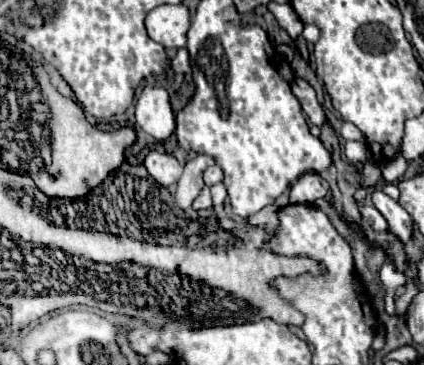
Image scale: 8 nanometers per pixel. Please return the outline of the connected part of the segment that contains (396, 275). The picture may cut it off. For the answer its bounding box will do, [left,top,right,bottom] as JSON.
[381,262,407,314]

